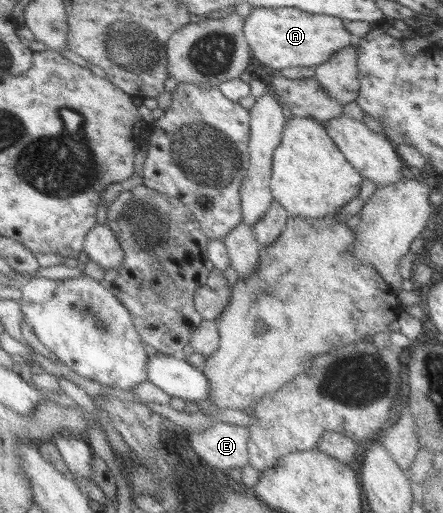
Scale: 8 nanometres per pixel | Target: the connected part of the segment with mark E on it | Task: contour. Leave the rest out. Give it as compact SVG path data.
M217 422L208 430L190 433L188 443L202 464L227 472L247 463L248 428Z

